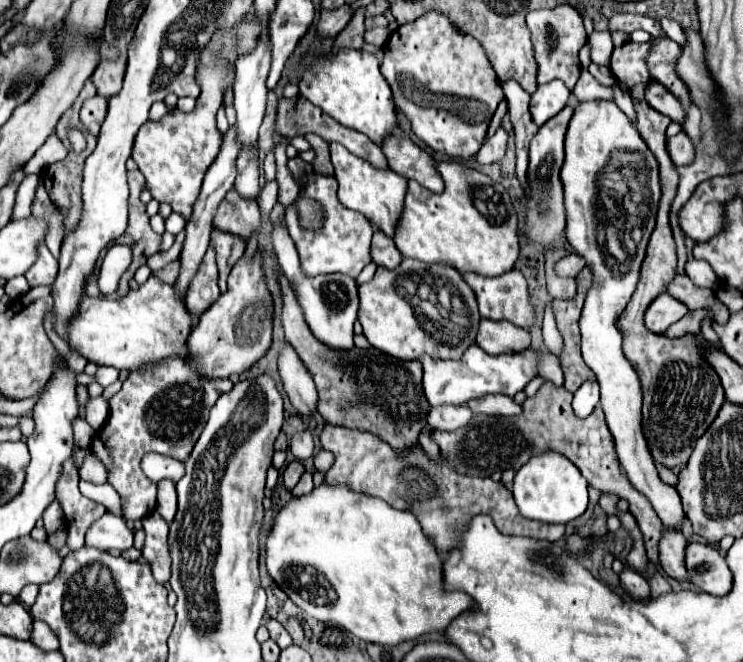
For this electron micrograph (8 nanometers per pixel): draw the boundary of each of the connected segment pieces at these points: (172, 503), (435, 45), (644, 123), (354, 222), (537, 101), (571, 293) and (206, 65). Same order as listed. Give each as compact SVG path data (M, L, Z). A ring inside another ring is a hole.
M162 480L158 482L158 504L156 512L170 524L174 514L176 514L176 490L172 480Z
M432 10L414 22L398 26L384 46L380 70L392 88L396 108L408 118L412 132L424 144L464 160L480 150L490 118L504 94L476 38L462 34L446 14Z
M640 92L632 94L636 104L636 128L642 134L648 148L654 152L658 164L660 164L660 182L662 182L662 200L658 208L658 222L652 232L646 258L642 262L642 276L638 282L636 292L632 294L632 300L628 302L626 310L622 312L620 320L620 332L624 338L624 356L634 366L644 392L644 404L642 404L642 430L648 442L648 448L652 452L654 462L662 462L666 468L678 470L682 464L688 462L692 448L696 440L708 430L712 420L716 418L724 398L724 390L720 386L720 380L716 372L702 360L700 348L708 342L704 338L664 338L650 330L646 330L642 314L646 306L666 288L666 282L674 278L676 268L676 246L672 240L672 230L668 224L668 212L670 204L676 196L676 184L678 184L678 172L672 164L668 152L666 152L666 126L670 124L670 118L656 112L648 102L640 100Z
M302 172L300 180L302 180L300 192L306 198L316 200L324 210L322 226L318 230L306 230L298 222L298 208L294 204L290 204L286 208L288 230L298 246L302 268L306 270L306 274L340 272L340 274L346 274L356 280L358 274L362 272L362 268L372 260L370 258L370 240L372 240L372 232L374 232L372 224L366 218L362 218L360 212L348 210L346 206L342 206L342 202L336 196L338 182L334 176L324 176L324 174L316 174L316 172Z
M552 80L548 84L538 86L538 90L532 94L530 100L530 114L536 126L546 124L550 118L554 118L558 112L564 110L568 104L570 90L562 80Z
M562 250L562 254L546 254L548 292L552 298L560 298L560 300L572 300L576 296L576 280L574 278L558 278L554 274L554 262L566 254L568 254L568 250Z
M254 10L240 24L216 30L210 42L198 54L198 70L196 82L200 84L198 106L184 114L180 110L164 116L158 122L148 120L136 134L132 158L138 164L140 172L146 176L146 184L158 202L166 202L178 212L186 222L192 218L192 208L200 196L202 180L210 164L218 158L222 136L216 128L216 112L222 106L222 98L226 90L230 90L236 82L236 62L242 54L250 54L260 38L262 22L256 18Z

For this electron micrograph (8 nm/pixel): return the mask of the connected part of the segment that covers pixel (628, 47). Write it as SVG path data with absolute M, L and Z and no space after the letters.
M626 42L622 46L616 46L612 52L610 70L618 80L624 80L628 86L634 86L636 82L650 82L650 74L646 68L646 54L648 44L638 42Z

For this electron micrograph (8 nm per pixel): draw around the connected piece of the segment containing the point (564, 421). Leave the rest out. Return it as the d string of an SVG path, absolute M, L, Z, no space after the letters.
M546 388L546 394L538 398L538 406L542 404L544 408L534 410L530 414L522 414L518 418L514 416L486 416L486 414L476 414L468 426L462 430L454 432L432 432L434 442L440 446L440 452L450 460L450 464L460 472L460 474L470 474L470 476L490 476L496 470L506 470L514 468L518 470L522 464L530 460L530 456L540 454L548 448L564 454L570 458L582 476L588 480L588 484L602 494L614 494L620 500L626 500L630 504L630 514L636 518L642 534L644 534L644 544L648 558L658 564L658 540L662 532L662 522L658 514L652 510L650 502L642 498L642 494L628 482L626 474L622 472L622 466L616 456L616 446L612 432L608 430L608 424L604 420L604 412L600 406L594 408L594 412L588 418L578 418L572 410L572 394L564 388Z

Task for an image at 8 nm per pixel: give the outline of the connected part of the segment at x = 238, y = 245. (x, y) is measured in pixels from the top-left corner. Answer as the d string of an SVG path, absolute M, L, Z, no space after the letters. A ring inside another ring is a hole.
M218 228L212 230L212 248L216 252L216 262L218 262L218 270L220 270L220 280L218 286L224 292L226 290L226 280L230 276L230 270L234 268L234 264L238 262L238 258L242 258L246 242L242 242L242 238L222 232Z

